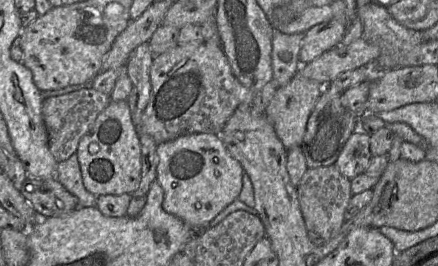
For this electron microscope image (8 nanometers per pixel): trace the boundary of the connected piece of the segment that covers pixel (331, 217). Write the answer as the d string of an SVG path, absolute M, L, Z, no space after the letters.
M337 166L309 168L296 188L302 215L308 231L317 232L325 242L337 236L345 221L345 211L352 197L351 182Z

